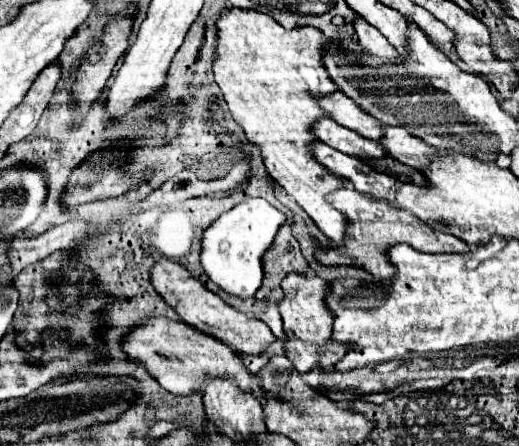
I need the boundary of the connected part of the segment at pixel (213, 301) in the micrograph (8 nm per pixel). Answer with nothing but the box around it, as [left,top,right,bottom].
[150,259,274,353]

